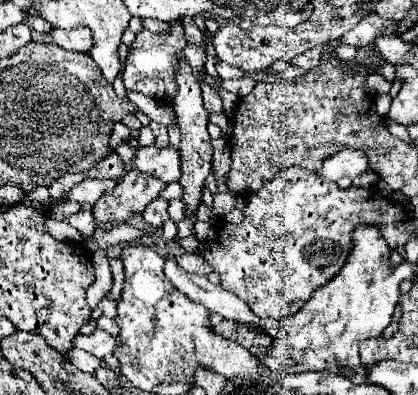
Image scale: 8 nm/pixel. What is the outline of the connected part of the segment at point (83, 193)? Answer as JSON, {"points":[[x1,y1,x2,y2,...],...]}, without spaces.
{"points":[[84,180,82,184,76,184,66,196,66,200,76,200,80,204,94,204,106,190,116,188,118,180]]}

